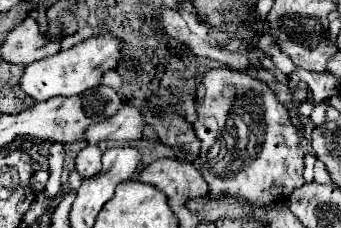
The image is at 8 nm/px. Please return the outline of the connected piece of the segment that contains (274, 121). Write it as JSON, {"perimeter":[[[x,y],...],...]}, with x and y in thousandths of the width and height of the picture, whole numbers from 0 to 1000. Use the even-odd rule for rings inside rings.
{"perimeter":[[[628,298],[604,316],[592,342],[598,430],[575,430],[575,491],[581,518],[569,535],[569,579],[592,614],[592,772],[616,816],[622,860],[692,860],[716,868],[751,904],[798,895],[809,877],[833,877],[862,825],[891,807],[886,746],[891,746],[891,684],[903,675],[891,640],[891,588],[850,518],[850,491],[833,456],[809,439],[809,412],[762,351],[674,298]]]}

